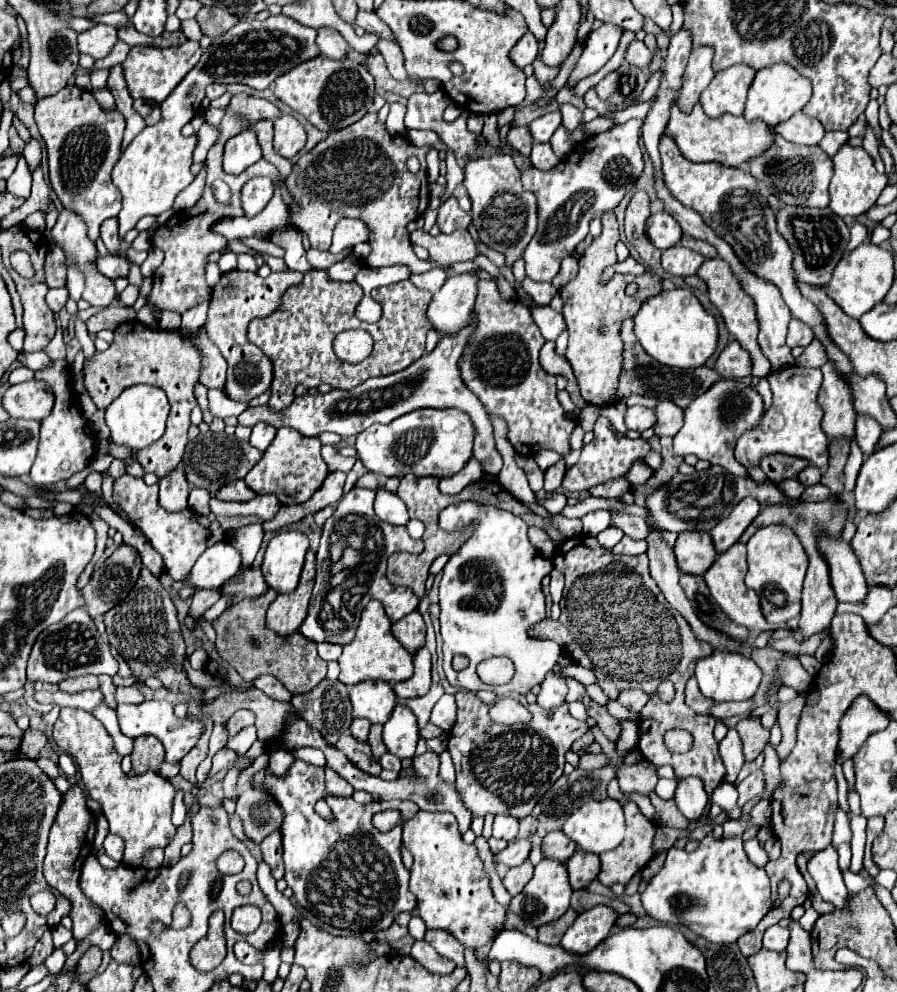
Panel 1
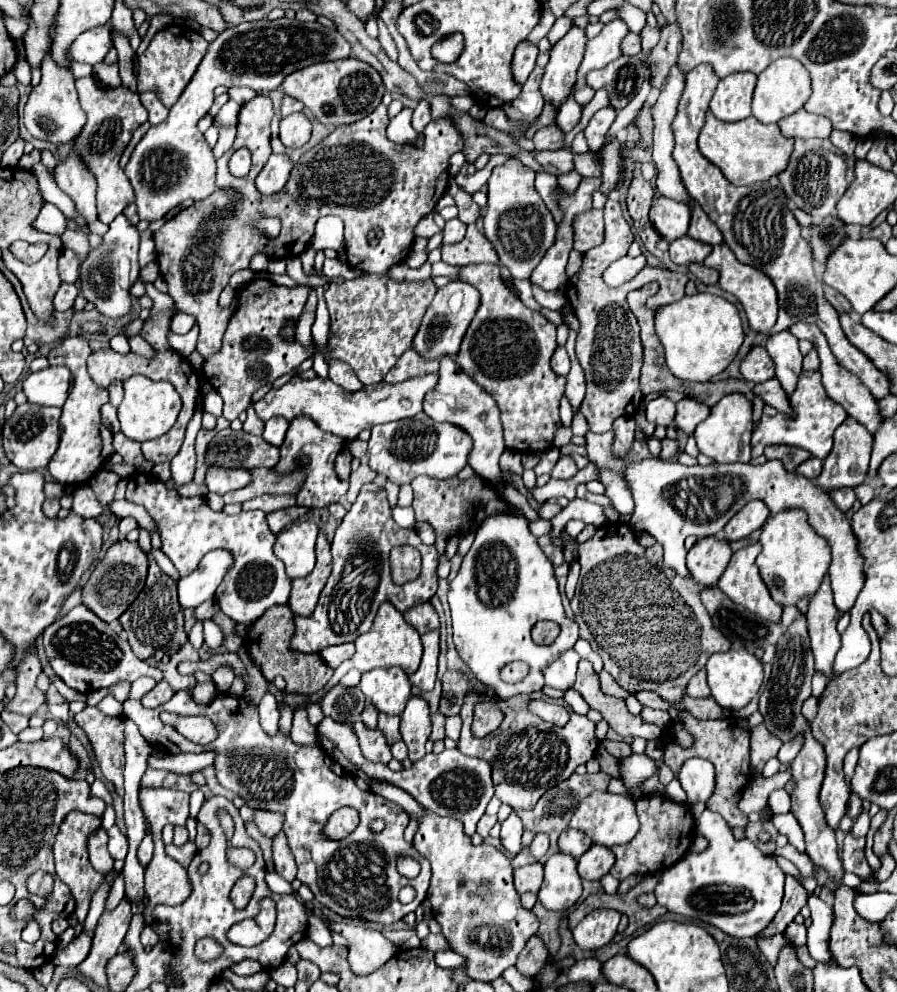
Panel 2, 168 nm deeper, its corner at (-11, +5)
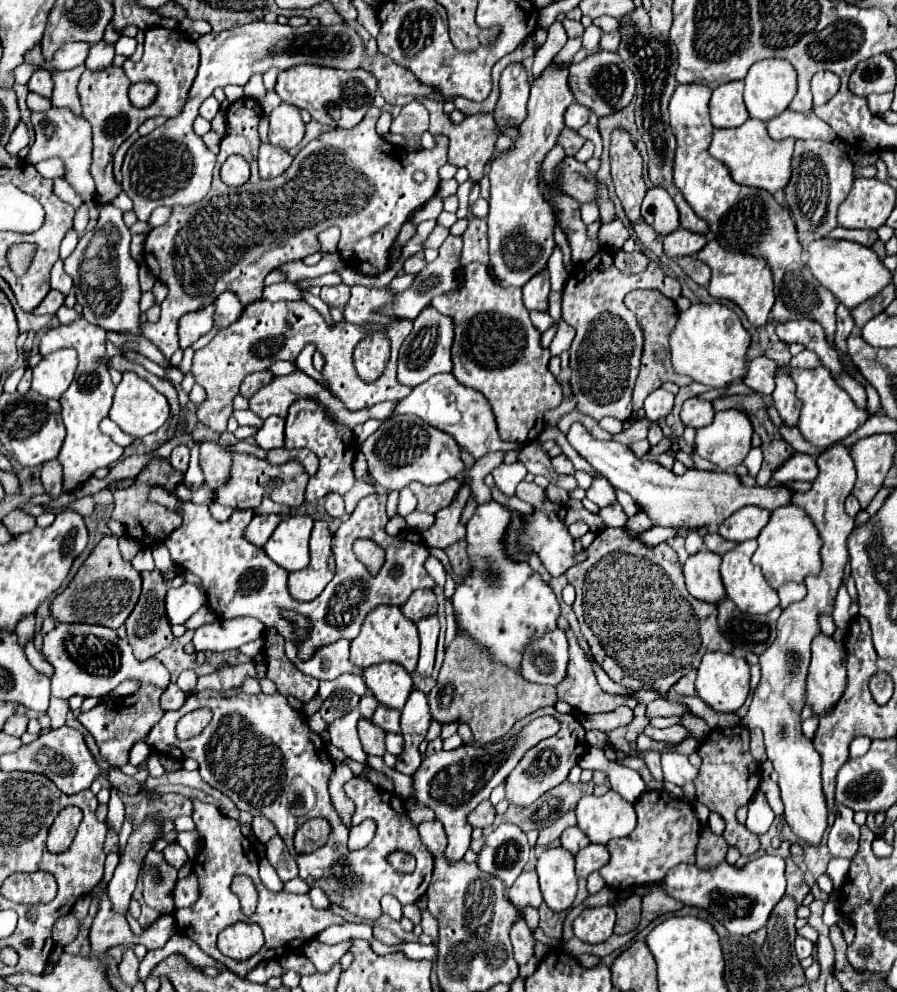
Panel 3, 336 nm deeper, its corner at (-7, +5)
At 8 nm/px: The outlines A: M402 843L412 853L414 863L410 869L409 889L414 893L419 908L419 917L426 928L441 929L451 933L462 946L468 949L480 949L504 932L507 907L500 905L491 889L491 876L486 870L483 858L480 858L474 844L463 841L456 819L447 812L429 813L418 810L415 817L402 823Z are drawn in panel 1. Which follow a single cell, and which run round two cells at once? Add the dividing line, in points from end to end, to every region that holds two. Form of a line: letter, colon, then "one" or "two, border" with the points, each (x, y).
A: one

